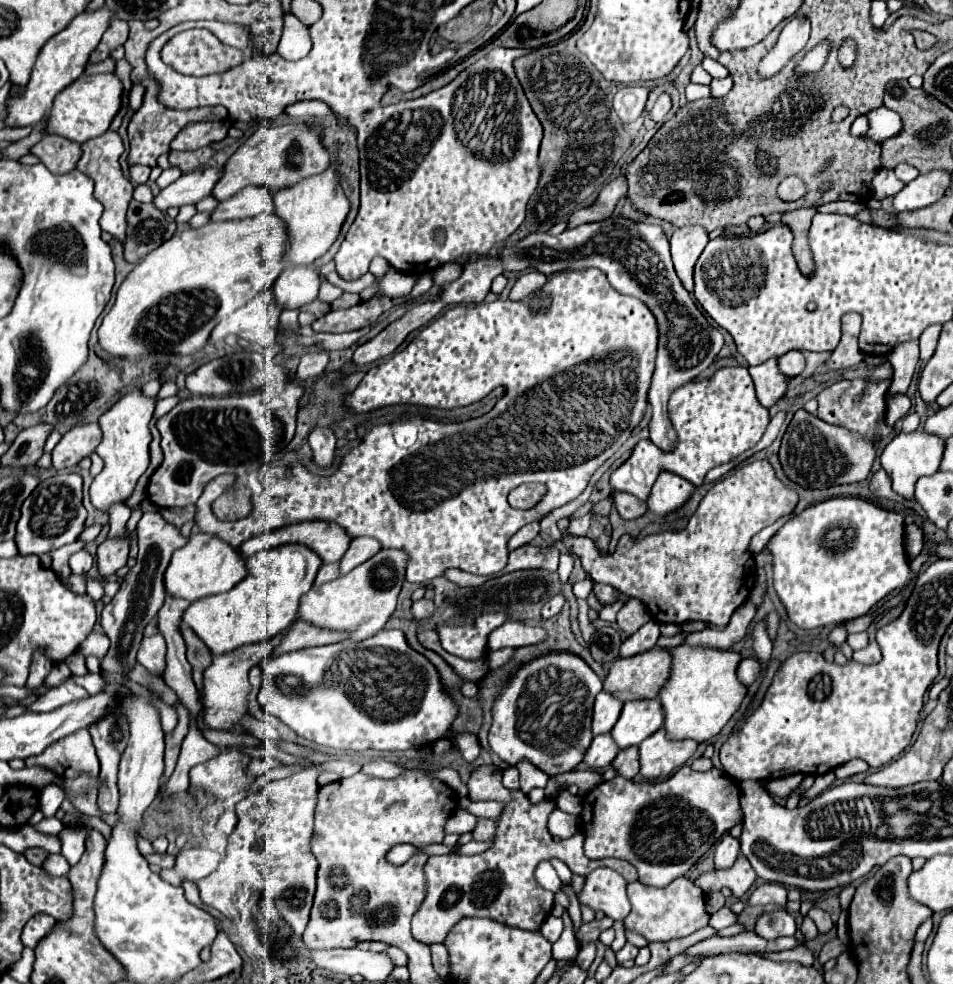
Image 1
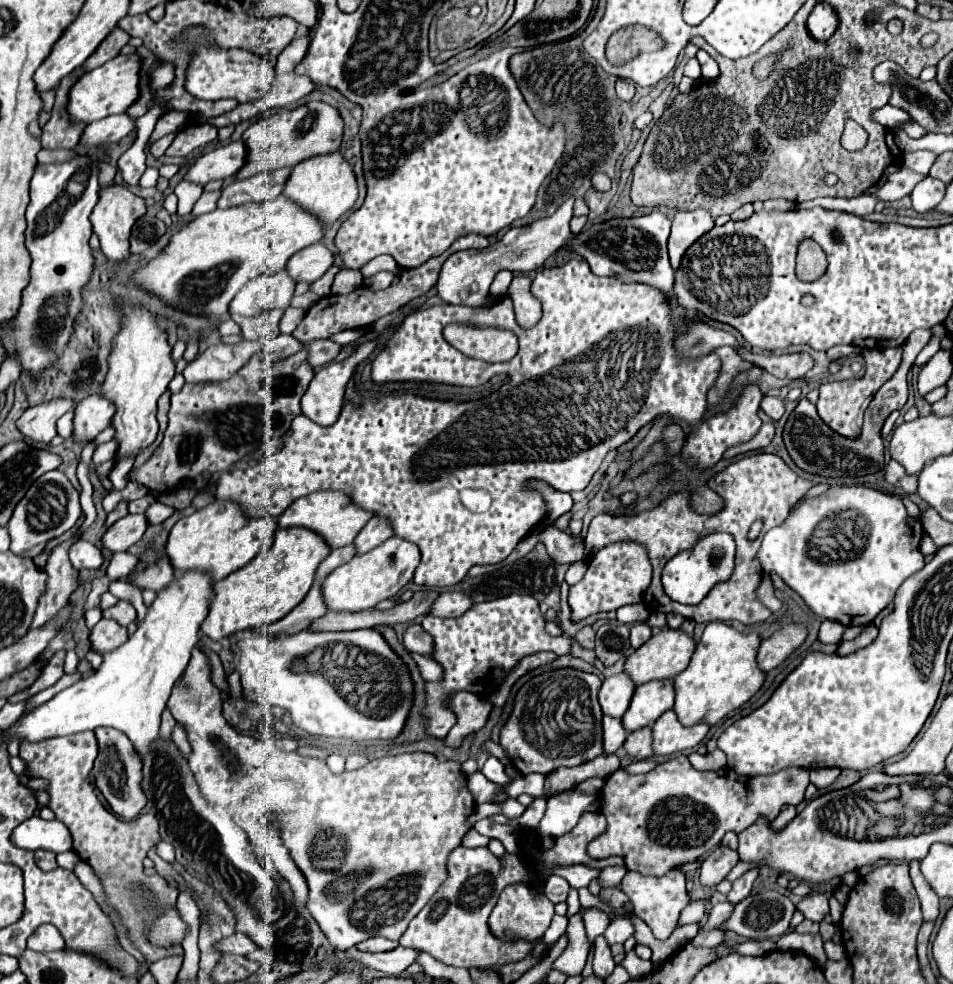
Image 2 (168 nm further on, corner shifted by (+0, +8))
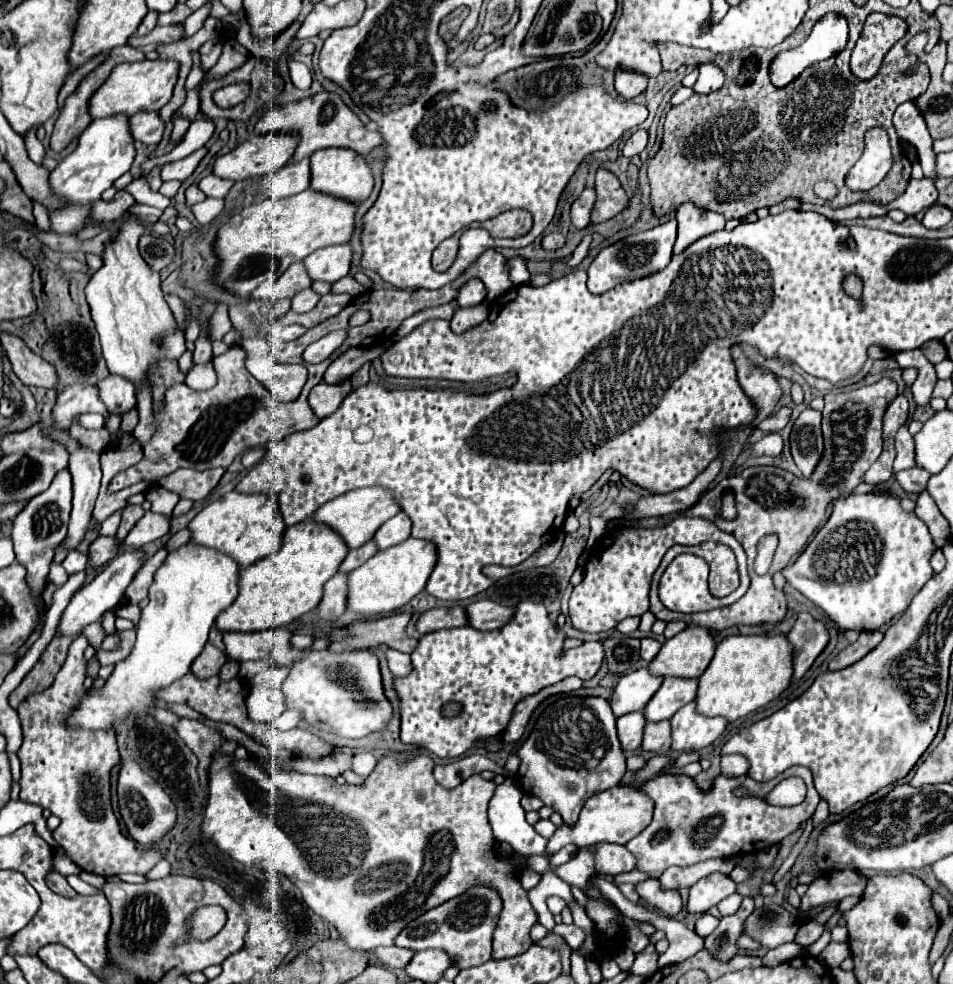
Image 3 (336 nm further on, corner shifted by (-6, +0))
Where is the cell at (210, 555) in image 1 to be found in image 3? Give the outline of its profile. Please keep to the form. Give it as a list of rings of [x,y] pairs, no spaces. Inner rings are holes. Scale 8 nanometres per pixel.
[[[230,491],[224,497],[216,499],[214,503],[206,505],[188,523],[188,529],[190,529],[190,541],[202,547],[218,549],[228,557],[234,557],[234,561],[238,561],[238,567],[242,569],[242,567],[254,565],[266,555],[278,553],[278,549],[282,547],[282,535],[286,525],[278,511],[276,497],[242,495],[242,493]]]

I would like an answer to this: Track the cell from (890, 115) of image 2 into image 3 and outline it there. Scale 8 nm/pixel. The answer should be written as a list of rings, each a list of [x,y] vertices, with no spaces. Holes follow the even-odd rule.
[[[912,101],[902,103],[896,113],[894,113],[894,129],[898,133],[898,137],[910,145],[916,147],[916,153],[920,155],[918,161],[924,169],[926,177],[932,177],[934,171],[934,157],[936,153],[932,151],[932,137],[926,129],[924,117],[920,115],[920,111],[916,109],[916,105]]]

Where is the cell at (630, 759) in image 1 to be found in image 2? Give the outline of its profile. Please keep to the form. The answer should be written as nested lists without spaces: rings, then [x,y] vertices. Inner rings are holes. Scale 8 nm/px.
[[[642,727],[636,729],[636,733],[628,733],[624,749],[634,759],[652,757],[652,727]]]

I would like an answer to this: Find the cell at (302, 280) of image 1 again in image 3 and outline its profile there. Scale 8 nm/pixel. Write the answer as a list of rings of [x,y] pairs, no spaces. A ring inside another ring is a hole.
[[[336,245],[310,253],[302,263],[312,281],[318,279],[324,283],[334,283],[344,275],[348,275],[350,259],[352,259],[352,249],[348,245]]]

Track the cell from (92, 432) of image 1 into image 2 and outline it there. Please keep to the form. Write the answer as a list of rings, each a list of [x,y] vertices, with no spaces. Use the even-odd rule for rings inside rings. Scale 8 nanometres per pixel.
[[[102,393],[88,395],[76,405],[74,417],[74,437],[78,441],[92,441],[100,431],[104,431],[116,413],[116,405]]]

